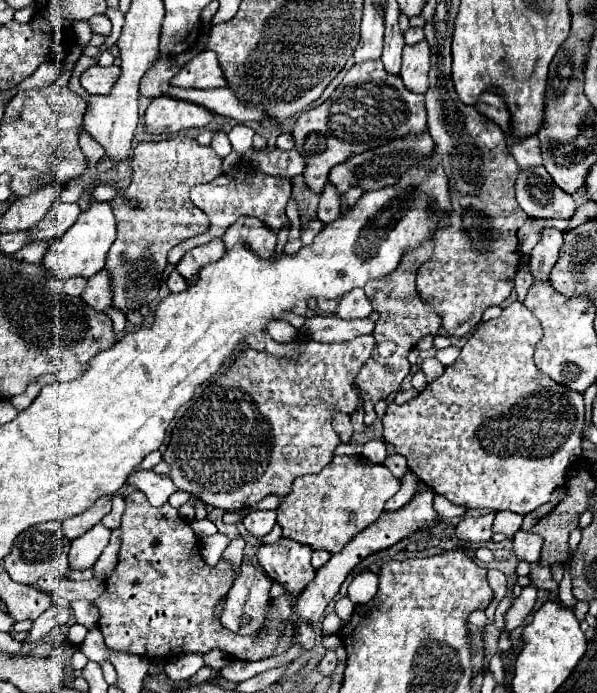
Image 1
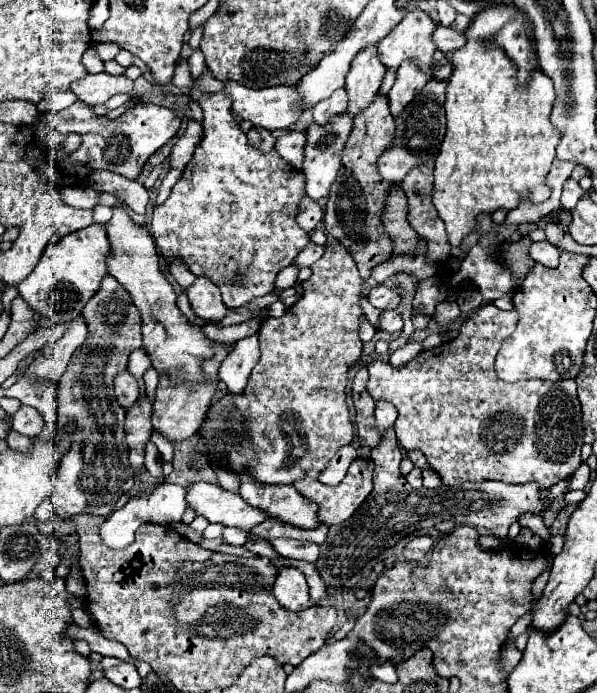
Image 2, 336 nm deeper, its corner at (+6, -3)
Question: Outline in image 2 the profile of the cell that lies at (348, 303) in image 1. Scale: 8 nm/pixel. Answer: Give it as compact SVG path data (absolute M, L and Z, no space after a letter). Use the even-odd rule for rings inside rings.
M380 283L380 285L376 285L376 287L370 291L368 301L370 301L374 307L378 307L378 309L386 309L386 311L388 311L388 309L396 309L396 307L400 305L402 297L400 297L400 291L398 291L396 287L386 285L386 283Z

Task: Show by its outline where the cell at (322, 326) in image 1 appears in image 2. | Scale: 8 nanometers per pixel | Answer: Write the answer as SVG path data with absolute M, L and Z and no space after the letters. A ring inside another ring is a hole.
M398 309L382 311L380 327L382 327L382 331L388 331L388 333L398 333L398 331L402 331L402 327L404 327L404 319L402 319L400 311L398 311Z

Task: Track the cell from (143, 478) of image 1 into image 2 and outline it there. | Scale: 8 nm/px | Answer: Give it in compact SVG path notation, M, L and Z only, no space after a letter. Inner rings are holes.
M194 483L186 493L188 505L204 515L210 523L222 523L226 527L238 527L244 531L260 525L268 515L262 509L248 507L248 503L234 491L224 491L212 483Z

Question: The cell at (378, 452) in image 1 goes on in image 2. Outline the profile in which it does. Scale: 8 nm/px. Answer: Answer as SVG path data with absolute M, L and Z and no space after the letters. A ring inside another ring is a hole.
M380 399L376 403L376 421L378 421L380 433L384 433L388 427L392 427L394 421L396 421L396 417L398 417L398 411L396 411L396 407L392 407L390 401Z

